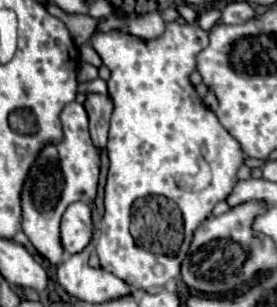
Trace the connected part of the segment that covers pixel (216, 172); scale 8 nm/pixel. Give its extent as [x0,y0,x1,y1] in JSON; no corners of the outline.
[96,23,244,291]

